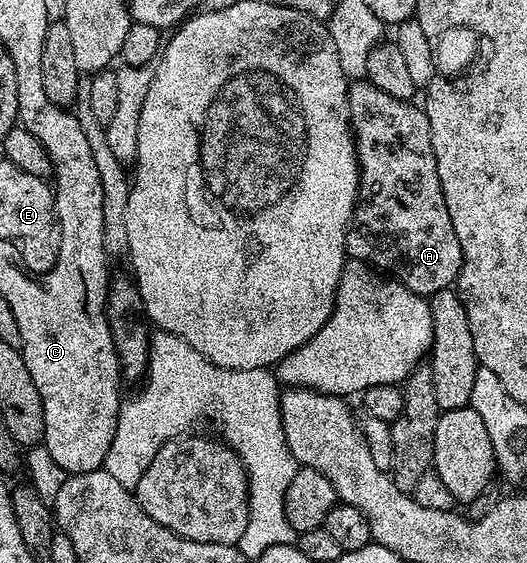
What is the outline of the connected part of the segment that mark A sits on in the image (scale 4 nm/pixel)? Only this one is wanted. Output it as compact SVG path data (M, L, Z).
M355 80L350 83L347 91L347 111L351 117L351 133L355 139L355 157L359 160L359 197L355 199L353 229L347 235L348 255L352 259L370 264L376 271L390 276L405 288L424 296L454 287L463 263L461 244L457 240L457 232L453 232L453 220L449 220L449 208L445 208L445 196L441 192L441 180L437 176L437 160L433 156L433 140L426 114L414 101L389 96L389 92L381 92L381 88L377 88L372 82L366 80Z

